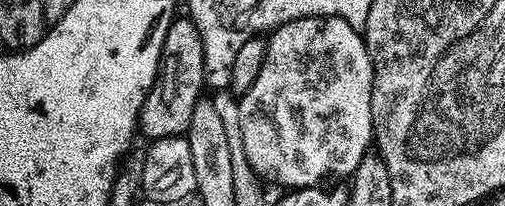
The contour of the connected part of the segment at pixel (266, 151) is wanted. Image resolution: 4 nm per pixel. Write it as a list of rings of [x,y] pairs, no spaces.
[[[305,17],[284,23],[269,34],[266,45],[264,67],[260,67],[260,75],[256,75],[256,83],[248,87],[248,91],[241,94],[238,106],[240,107],[240,135],[244,135],[244,151],[251,167],[259,178],[271,177],[274,181],[286,185],[290,189],[303,189],[305,185],[319,184],[331,173],[331,178],[346,179],[356,171],[360,159],[364,159],[371,152],[374,139],[374,124],[372,123],[372,63],[366,50],[363,34],[357,29],[348,27],[344,19],[339,17]]]

